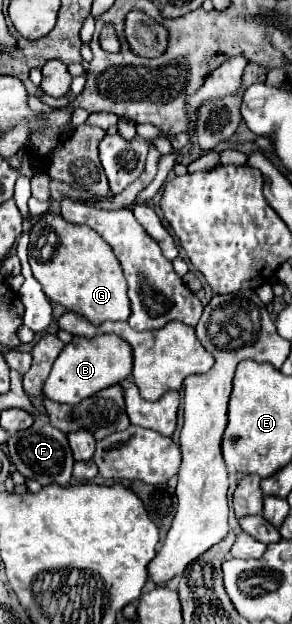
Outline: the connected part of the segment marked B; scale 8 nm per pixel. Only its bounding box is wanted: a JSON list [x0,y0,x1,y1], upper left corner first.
[43,334,133,404]

